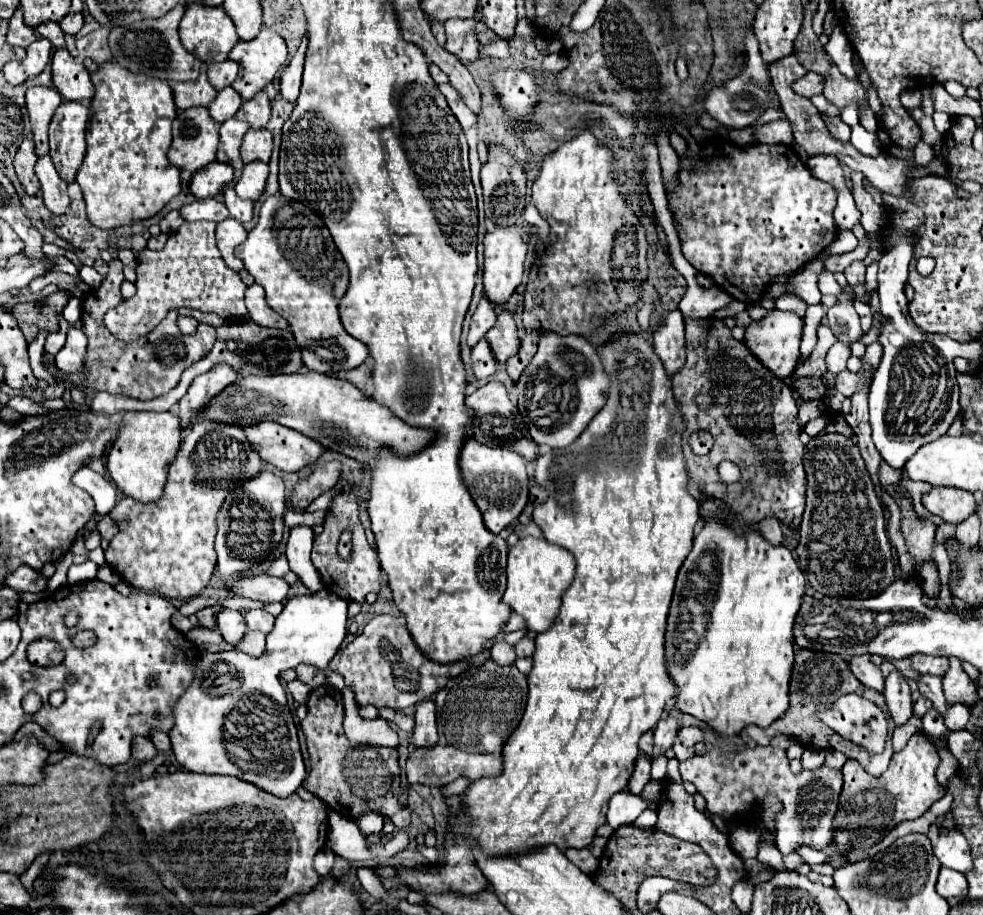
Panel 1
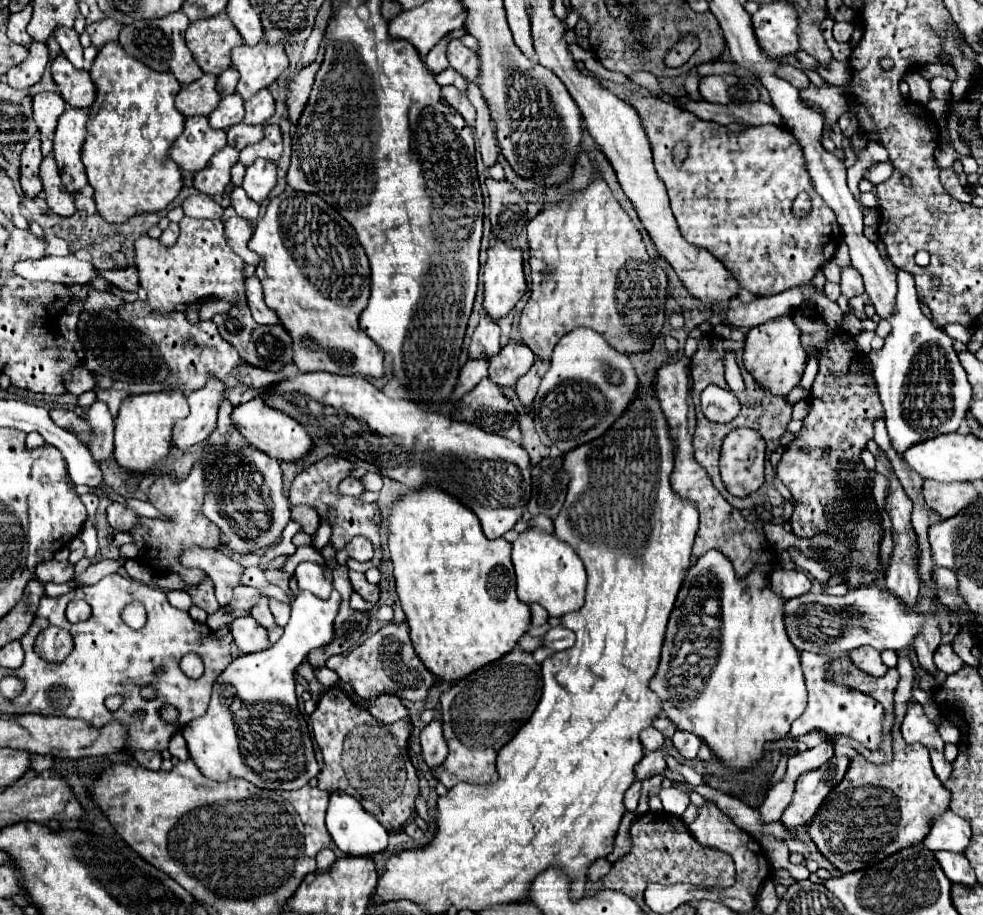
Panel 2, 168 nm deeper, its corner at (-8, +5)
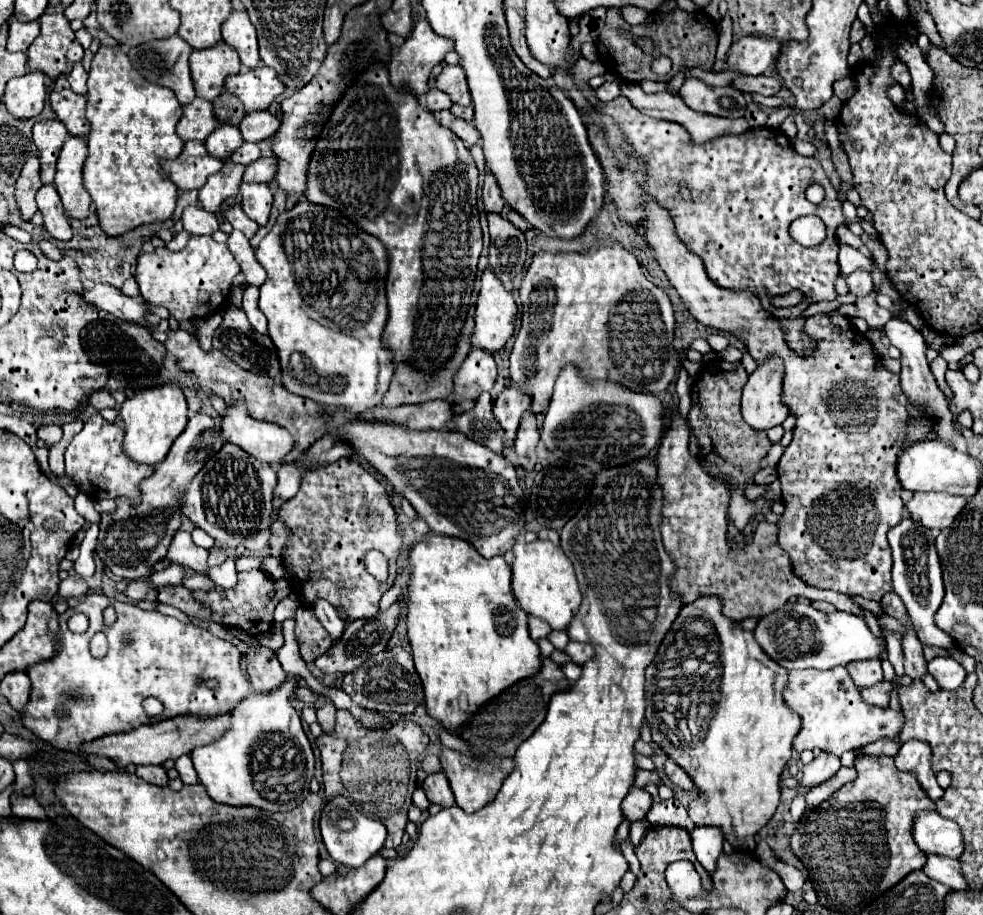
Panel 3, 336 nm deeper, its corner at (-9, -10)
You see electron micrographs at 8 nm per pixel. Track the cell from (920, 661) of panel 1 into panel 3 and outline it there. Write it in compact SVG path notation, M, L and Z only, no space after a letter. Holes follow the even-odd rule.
M935 658L927 666L929 666L929 674L937 680L937 684L943 690L957 690L965 682L967 672L953 658Z

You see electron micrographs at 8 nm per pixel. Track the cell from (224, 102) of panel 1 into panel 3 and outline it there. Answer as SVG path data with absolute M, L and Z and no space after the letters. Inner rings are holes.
M221 124L219 128L215 128L215 132L211 132L211 136L205 140L207 152L219 160L227 160L231 156L231 152L235 152L239 146L243 144L241 138L241 130L237 126L231 124Z

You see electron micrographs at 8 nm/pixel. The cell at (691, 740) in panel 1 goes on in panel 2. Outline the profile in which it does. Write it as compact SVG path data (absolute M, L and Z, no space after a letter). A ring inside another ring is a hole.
M676 731L676 733L672 735L672 745L678 749L678 753L680 753L684 759L696 759L702 741L700 741L696 735L692 735L692 733Z

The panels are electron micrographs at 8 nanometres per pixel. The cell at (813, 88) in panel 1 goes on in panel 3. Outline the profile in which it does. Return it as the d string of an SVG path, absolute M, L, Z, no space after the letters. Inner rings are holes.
M763 74L763 76L737 76L731 82L731 86L741 92L751 92L751 94L761 94L761 96L777 96L777 92L783 84L779 78Z

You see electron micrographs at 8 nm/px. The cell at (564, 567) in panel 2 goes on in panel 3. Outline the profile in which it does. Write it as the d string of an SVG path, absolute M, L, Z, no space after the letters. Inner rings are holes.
M535 540L529 544L517 542L513 552L513 594L519 606L527 614L545 620L553 630L567 630L583 600L571 560L559 546L553 546L549 540Z

